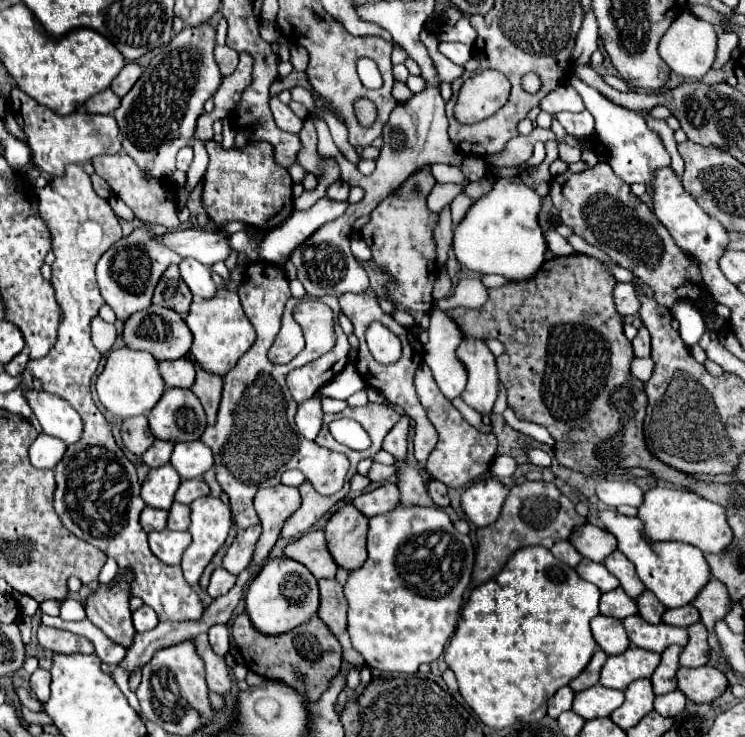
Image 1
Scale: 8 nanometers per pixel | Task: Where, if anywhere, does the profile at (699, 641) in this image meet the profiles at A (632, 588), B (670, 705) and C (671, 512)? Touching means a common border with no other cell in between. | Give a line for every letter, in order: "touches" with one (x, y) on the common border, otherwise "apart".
A: apart
B: apart
C: apart

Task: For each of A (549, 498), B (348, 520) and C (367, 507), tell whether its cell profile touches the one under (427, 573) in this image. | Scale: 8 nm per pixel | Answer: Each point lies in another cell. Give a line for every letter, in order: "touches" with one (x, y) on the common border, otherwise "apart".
A: touches (473, 565)
B: touches (366, 547)
C: touches (384, 512)

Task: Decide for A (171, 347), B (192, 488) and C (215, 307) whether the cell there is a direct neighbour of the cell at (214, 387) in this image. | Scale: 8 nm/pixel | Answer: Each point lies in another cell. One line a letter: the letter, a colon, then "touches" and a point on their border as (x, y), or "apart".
A: apart
B: apart
C: touches (209, 372)

